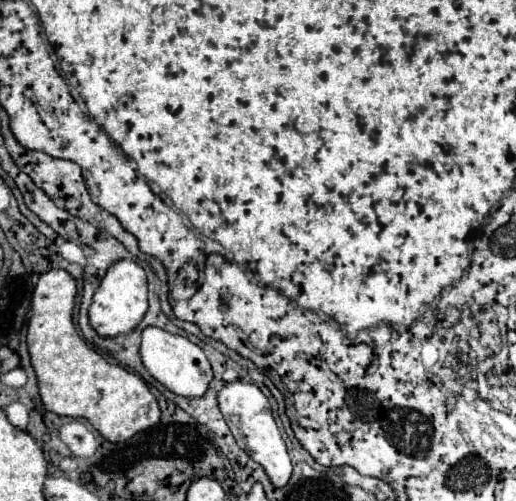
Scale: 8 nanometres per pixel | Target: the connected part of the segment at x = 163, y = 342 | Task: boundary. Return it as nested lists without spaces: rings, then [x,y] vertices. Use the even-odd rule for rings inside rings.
[[[145,327],[141,333],[141,361],[145,369],[171,393],[183,397],[201,397],[213,379],[211,365],[201,347],[183,335],[173,335],[159,327]]]

